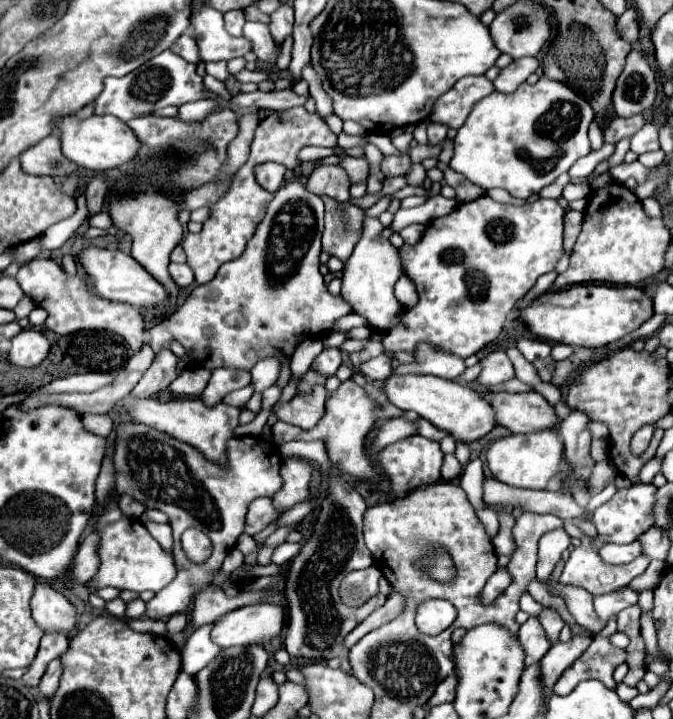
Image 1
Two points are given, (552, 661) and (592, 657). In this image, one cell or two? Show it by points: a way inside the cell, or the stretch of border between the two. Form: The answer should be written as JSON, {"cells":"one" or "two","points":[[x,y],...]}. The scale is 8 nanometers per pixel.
{"cells":"two","points":[[553,693],[553,686],[561,677],[561,674],[567,668],[572,667],[573,662],[580,658],[581,654],[587,650],[593,641],[593,636]]}

